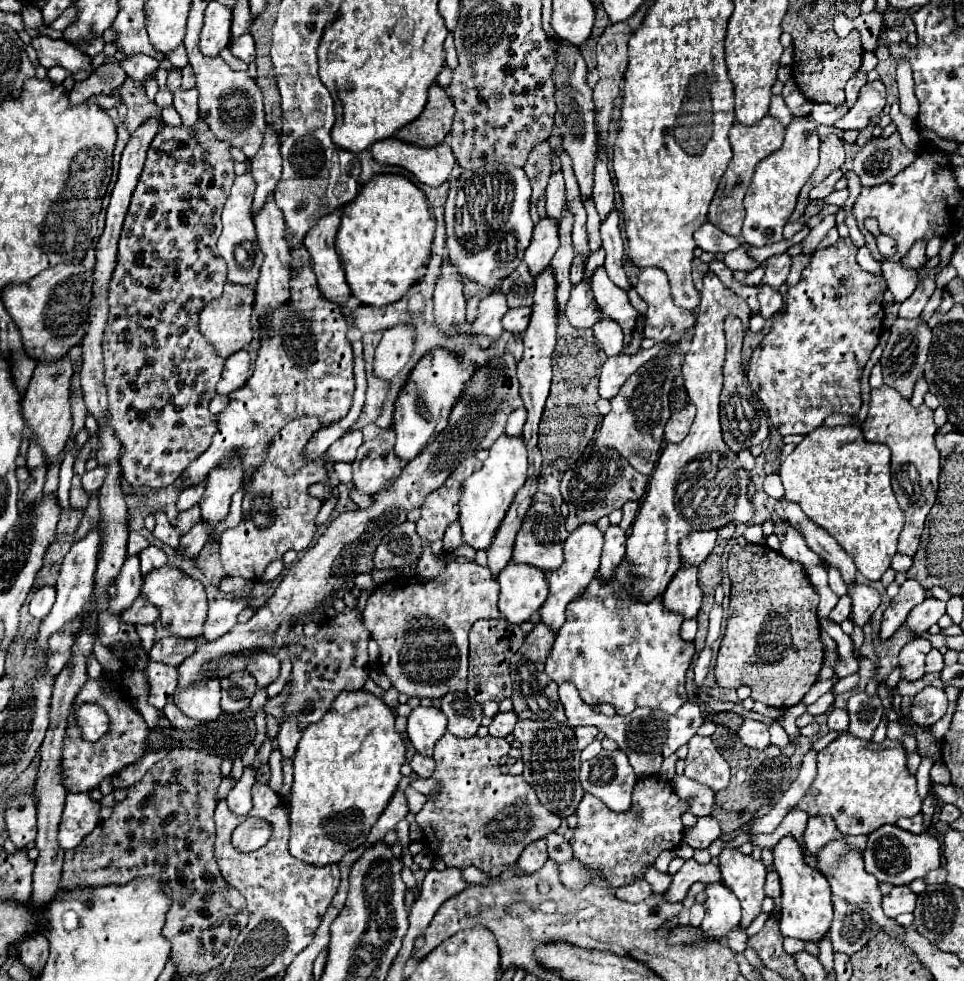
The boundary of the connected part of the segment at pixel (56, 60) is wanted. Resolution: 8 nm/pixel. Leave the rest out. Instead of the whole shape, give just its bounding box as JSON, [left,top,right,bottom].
[32,35,92,73]

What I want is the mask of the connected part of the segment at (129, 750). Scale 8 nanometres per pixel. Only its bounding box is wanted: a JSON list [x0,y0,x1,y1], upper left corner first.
[60,677,148,791]

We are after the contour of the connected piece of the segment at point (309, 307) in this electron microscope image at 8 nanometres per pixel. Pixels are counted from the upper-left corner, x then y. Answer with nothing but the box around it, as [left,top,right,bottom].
[182,261,354,487]

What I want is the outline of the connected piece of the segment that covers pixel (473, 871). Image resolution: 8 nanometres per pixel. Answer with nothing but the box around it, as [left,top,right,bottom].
[462,867,494,885]

